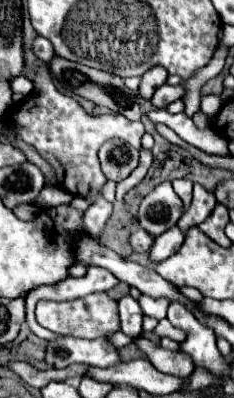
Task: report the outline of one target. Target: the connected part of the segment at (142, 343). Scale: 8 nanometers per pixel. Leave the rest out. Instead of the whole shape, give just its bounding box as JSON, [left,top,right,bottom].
[137,338,195,378]

